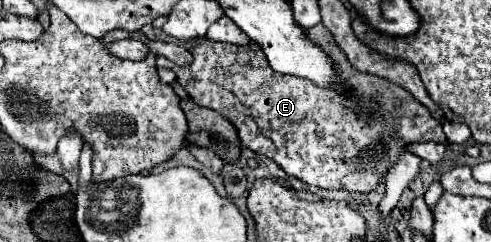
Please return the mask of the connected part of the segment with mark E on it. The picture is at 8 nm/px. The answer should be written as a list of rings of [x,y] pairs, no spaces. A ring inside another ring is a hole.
[[[317,24],[311,30],[307,30],[307,38],[321,46],[323,52],[333,60],[337,78],[347,88],[347,92],[335,92],[329,88],[321,88],[309,82],[307,78],[273,72],[261,46],[257,46],[255,42],[249,42],[245,46],[213,42],[209,38],[179,42],[193,54],[193,62],[189,66],[175,66],[173,62],[169,62],[169,68],[177,74],[177,80],[189,92],[191,100],[223,114],[237,128],[241,144],[245,148],[267,156],[269,160],[277,162],[289,176],[295,176],[309,186],[343,188],[349,192],[371,192],[383,182],[387,170],[395,166],[395,162],[399,162],[399,156],[405,152],[409,144],[429,140],[447,142],[441,124],[405,88],[393,86],[383,78],[353,70],[343,50],[335,44],[333,36],[329,34],[329,30],[325,30],[323,24]]]

